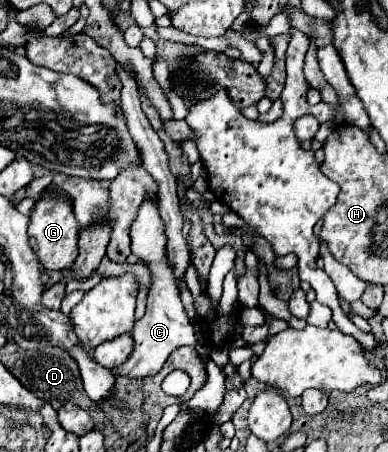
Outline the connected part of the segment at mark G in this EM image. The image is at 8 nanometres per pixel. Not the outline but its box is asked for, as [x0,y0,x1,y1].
[28,199,78,271]

